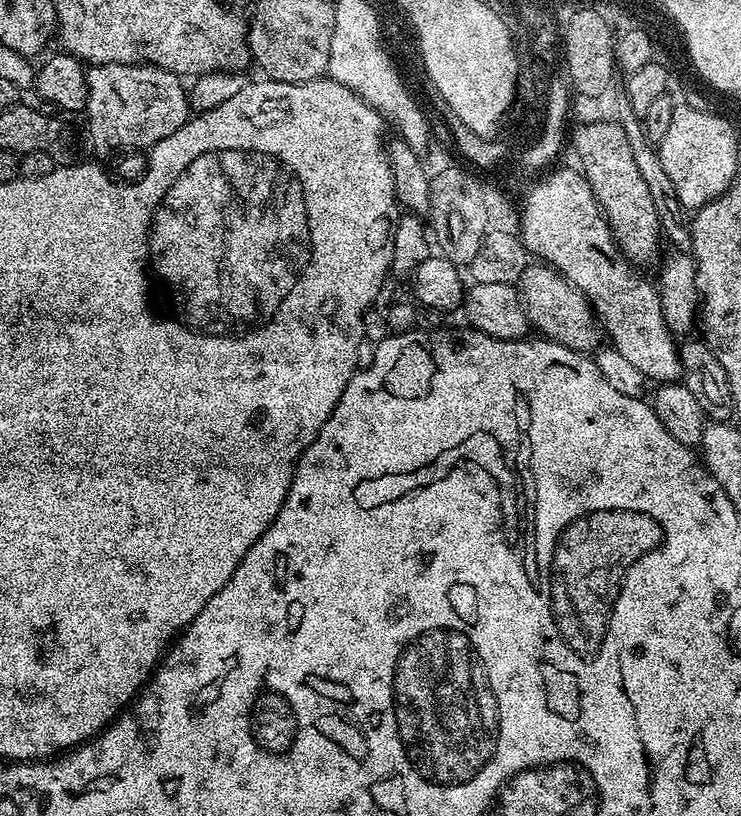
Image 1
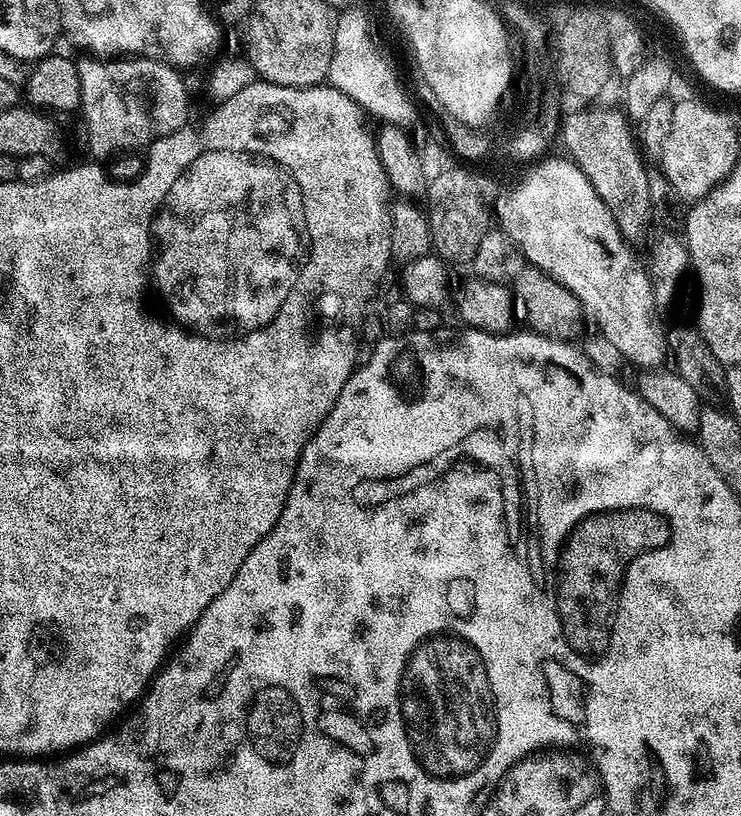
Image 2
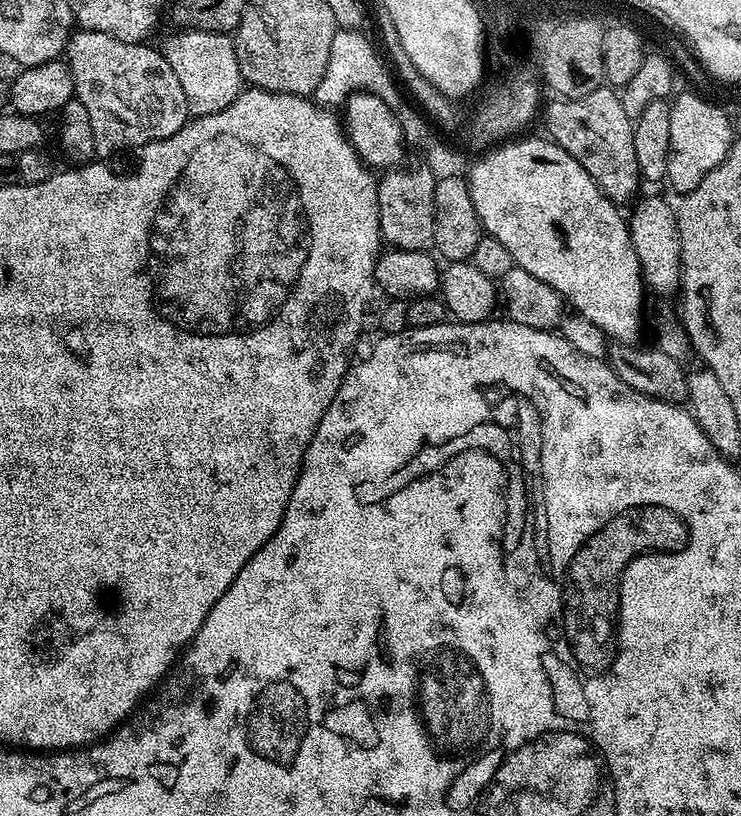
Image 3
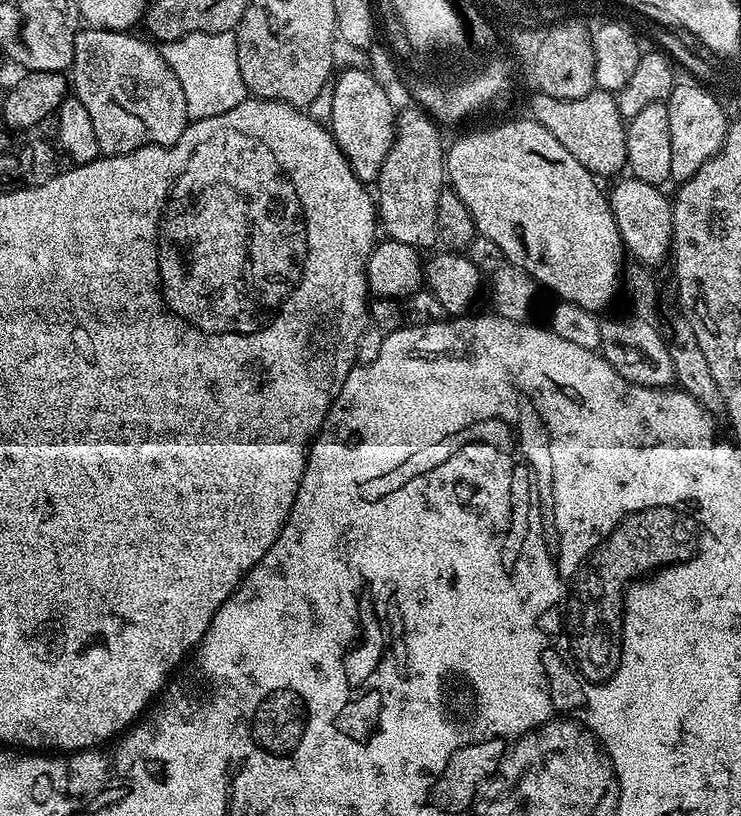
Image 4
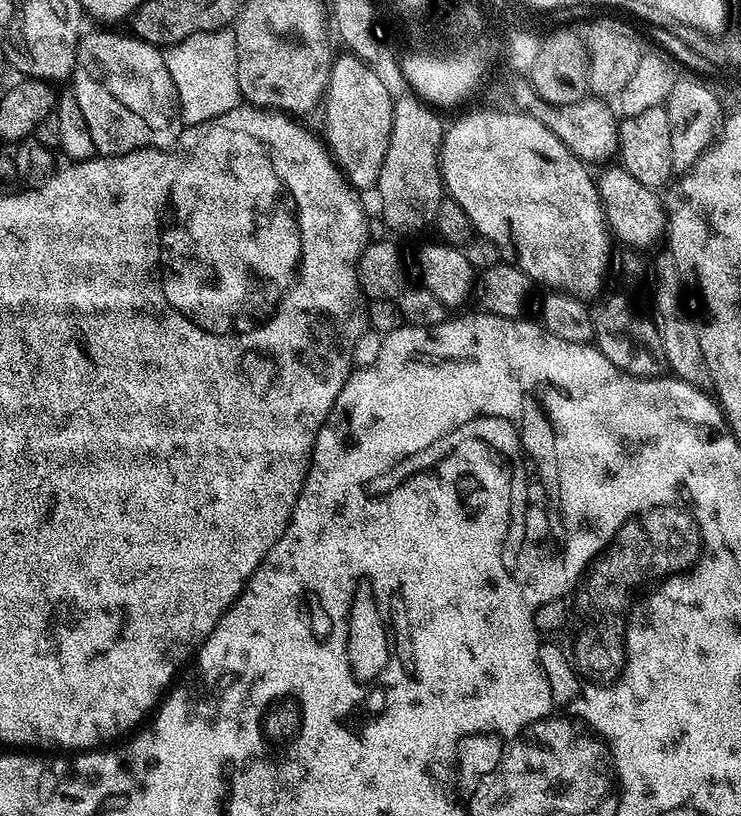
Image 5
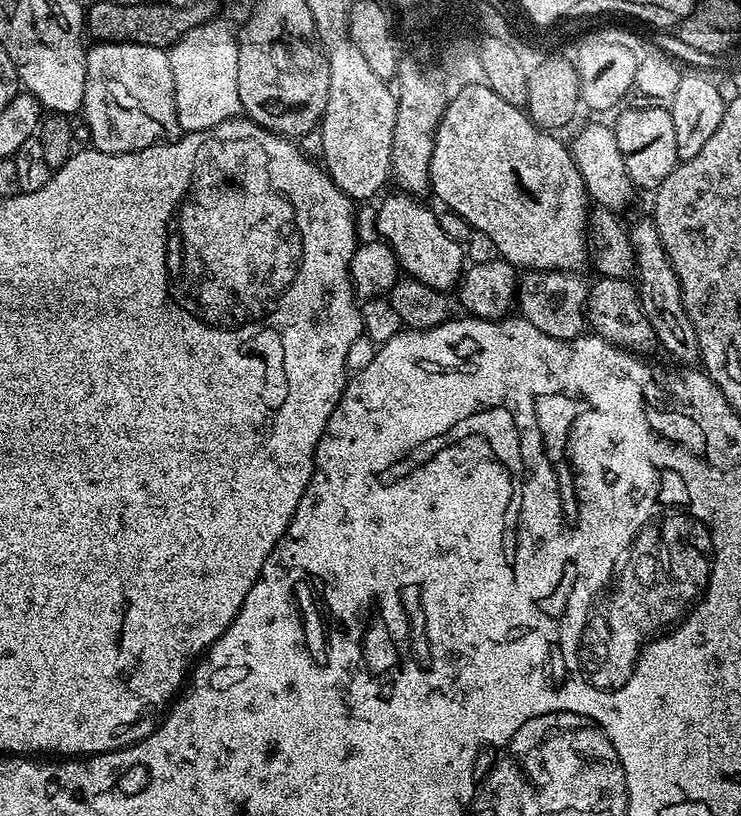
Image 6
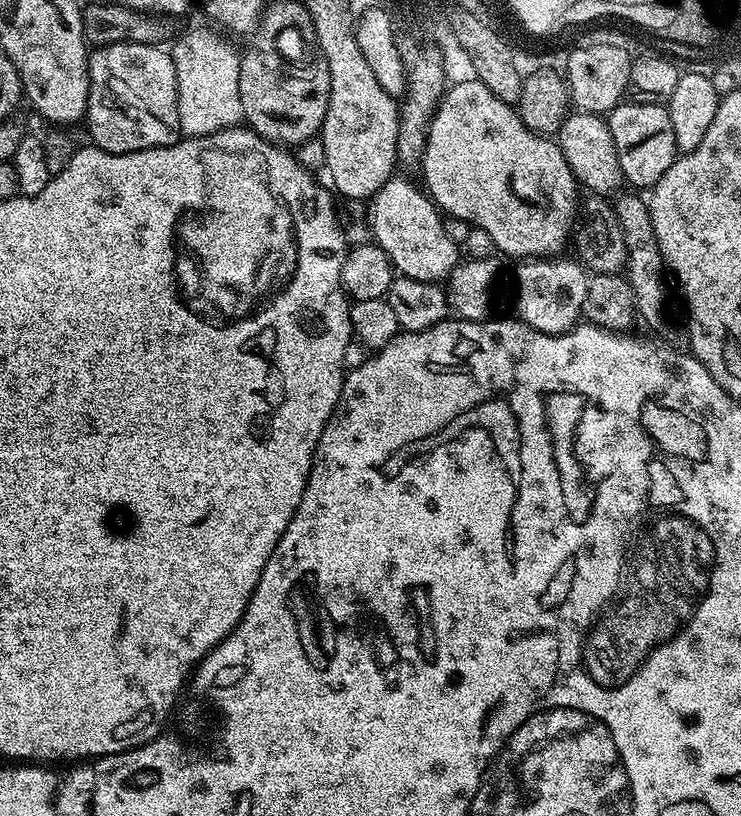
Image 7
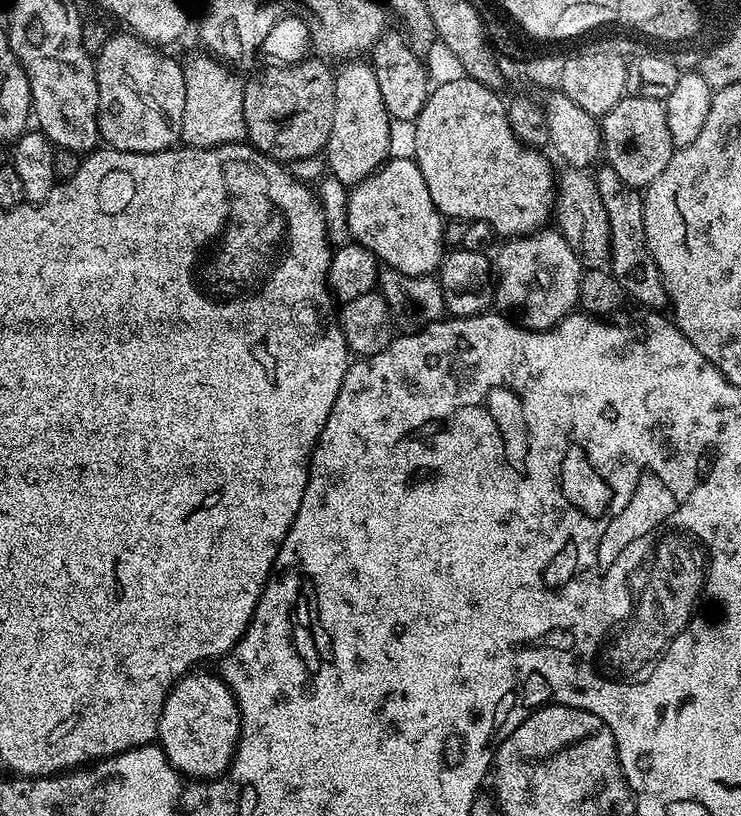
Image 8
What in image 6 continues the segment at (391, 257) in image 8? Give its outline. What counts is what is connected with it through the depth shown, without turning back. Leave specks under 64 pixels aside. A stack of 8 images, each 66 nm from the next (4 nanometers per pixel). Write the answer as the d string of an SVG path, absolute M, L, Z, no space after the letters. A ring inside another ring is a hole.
M395 194L388 196L380 204L376 212L376 228L384 243L392 248L401 269L411 279L426 282L426 286L434 286L441 290L452 290L466 267L466 257L461 244L454 238L446 238L440 225L439 215L420 205L415 196Z

